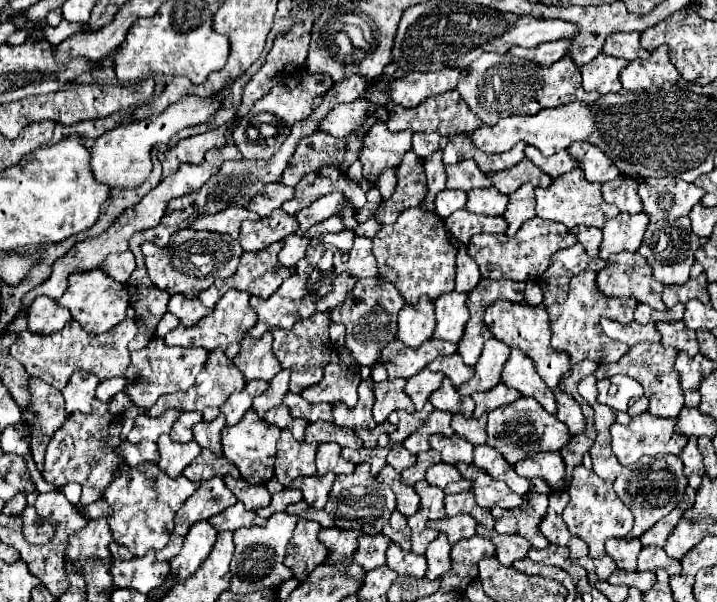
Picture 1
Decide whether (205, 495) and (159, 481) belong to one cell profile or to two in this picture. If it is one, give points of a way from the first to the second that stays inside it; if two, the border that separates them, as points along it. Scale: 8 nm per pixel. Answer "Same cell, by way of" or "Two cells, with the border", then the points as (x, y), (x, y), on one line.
Two cells, with the border (155, 550), (163, 549), (168, 545), (170, 537), (174, 532), (176, 513), (196, 492), (200, 482)

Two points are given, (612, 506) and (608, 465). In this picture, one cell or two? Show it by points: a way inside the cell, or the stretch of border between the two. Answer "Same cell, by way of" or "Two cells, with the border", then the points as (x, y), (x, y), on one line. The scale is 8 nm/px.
Two cells, with the border (593, 470), (601, 478), (612, 481), (616, 495), (633, 513), (634, 524), (626, 538)

